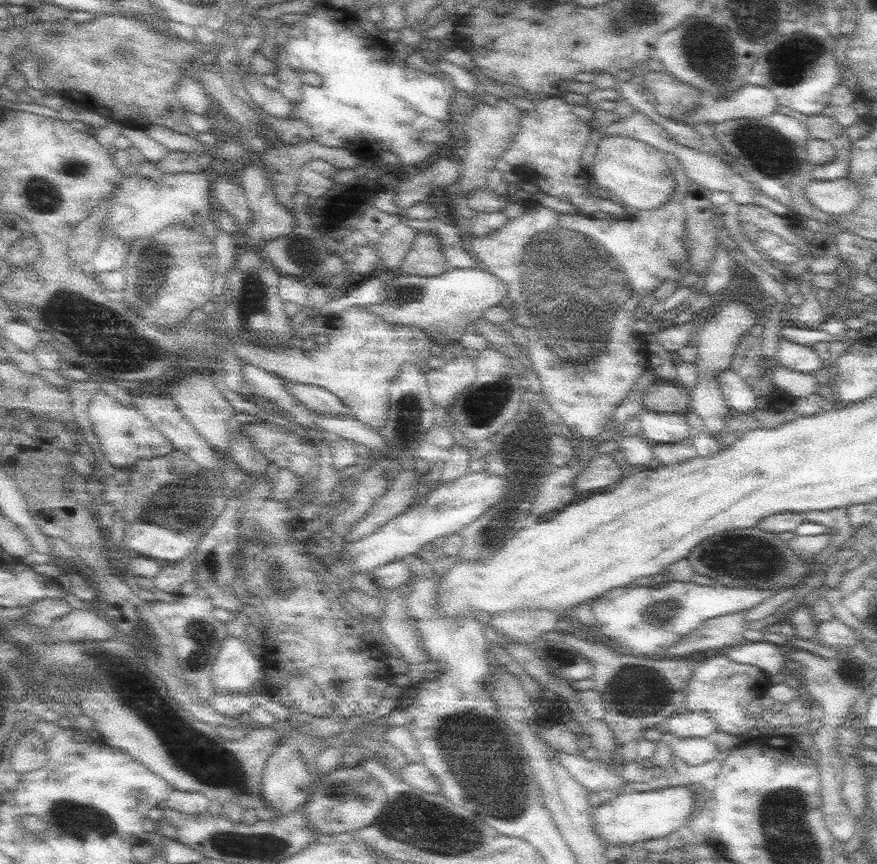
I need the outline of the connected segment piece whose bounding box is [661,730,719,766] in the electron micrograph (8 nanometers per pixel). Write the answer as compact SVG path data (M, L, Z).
M668 730L663 731L661 740L664 740L666 744L670 744L674 757L682 759L687 766L706 764L718 754L719 750L719 748L716 748L716 742L712 746L711 743L706 741L706 738L678 738L674 733L668 732Z

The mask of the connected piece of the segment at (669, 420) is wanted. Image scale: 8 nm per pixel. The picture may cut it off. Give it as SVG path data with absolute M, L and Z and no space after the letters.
M644 409L640 421L640 430L653 447L680 442L692 438L695 433L686 420L685 413L660 413Z

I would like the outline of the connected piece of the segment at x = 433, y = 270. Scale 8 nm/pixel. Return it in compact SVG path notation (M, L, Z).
M433 230L418 231L399 272L406 276L434 277L444 271L446 255L439 236Z

